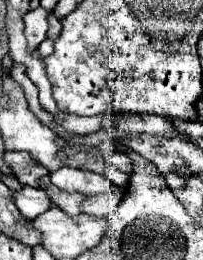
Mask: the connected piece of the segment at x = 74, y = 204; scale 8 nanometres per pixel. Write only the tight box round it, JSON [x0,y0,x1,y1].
[39,175,87,215]

